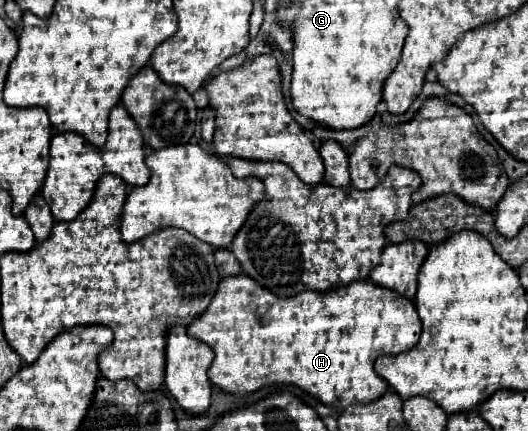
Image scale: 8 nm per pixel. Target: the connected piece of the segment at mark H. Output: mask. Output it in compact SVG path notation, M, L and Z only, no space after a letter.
M241 273L219 283L207 313L197 317L187 327L187 333L213 349L215 359L209 369L209 381L225 393L249 395L269 385L295 385L319 399L323 405L345 409L355 403L369 403L369 399L377 399L377 395L383 395L389 389L373 369L375 359L413 349L421 335L421 319L409 299L385 287L375 287L369 281L355 281L329 293L305 291L281 299Z

